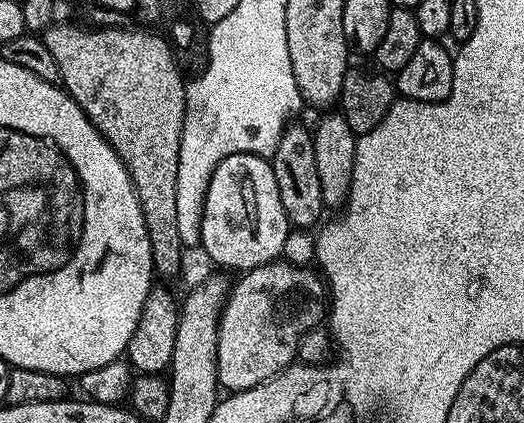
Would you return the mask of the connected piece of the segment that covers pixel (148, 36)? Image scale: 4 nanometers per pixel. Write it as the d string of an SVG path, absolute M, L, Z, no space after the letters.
M53 24L42 35L46 48L60 69L59 81L69 96L84 109L85 116L111 144L128 169L146 220L155 277L176 278L180 274L180 261L186 253L184 241L178 236L178 152L180 137L184 135L186 78L176 61L176 55L167 37L148 28L79 30L76 26L60 25Z

